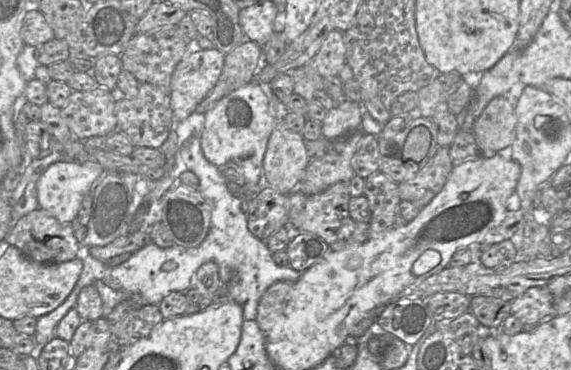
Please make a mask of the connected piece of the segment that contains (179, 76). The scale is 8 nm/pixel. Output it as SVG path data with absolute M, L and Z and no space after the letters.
M200 49L196 52L186 51L175 68L169 88L174 125L187 119L196 107L209 95L217 84L224 67L225 55L217 49Z

